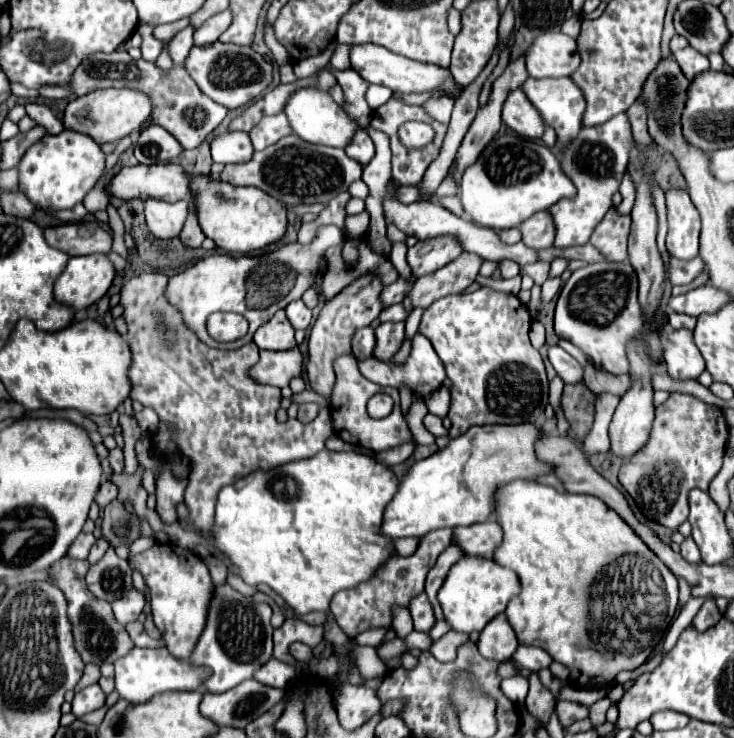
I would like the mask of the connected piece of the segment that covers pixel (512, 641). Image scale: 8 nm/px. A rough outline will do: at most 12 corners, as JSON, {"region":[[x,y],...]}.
{"region":[[506,614],[480,632],[478,650],[488,660],[506,662],[518,638]]}

